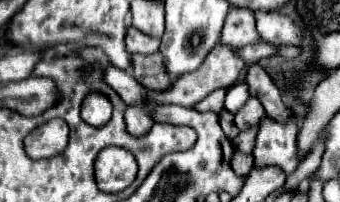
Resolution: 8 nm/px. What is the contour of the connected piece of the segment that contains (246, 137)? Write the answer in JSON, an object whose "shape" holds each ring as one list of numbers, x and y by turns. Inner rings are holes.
{"shape":[[252,127,250,131,242,131,242,133,234,139,236,149,242,151,242,153,252,153,254,143,256,143,256,135,258,135,258,127]]}

